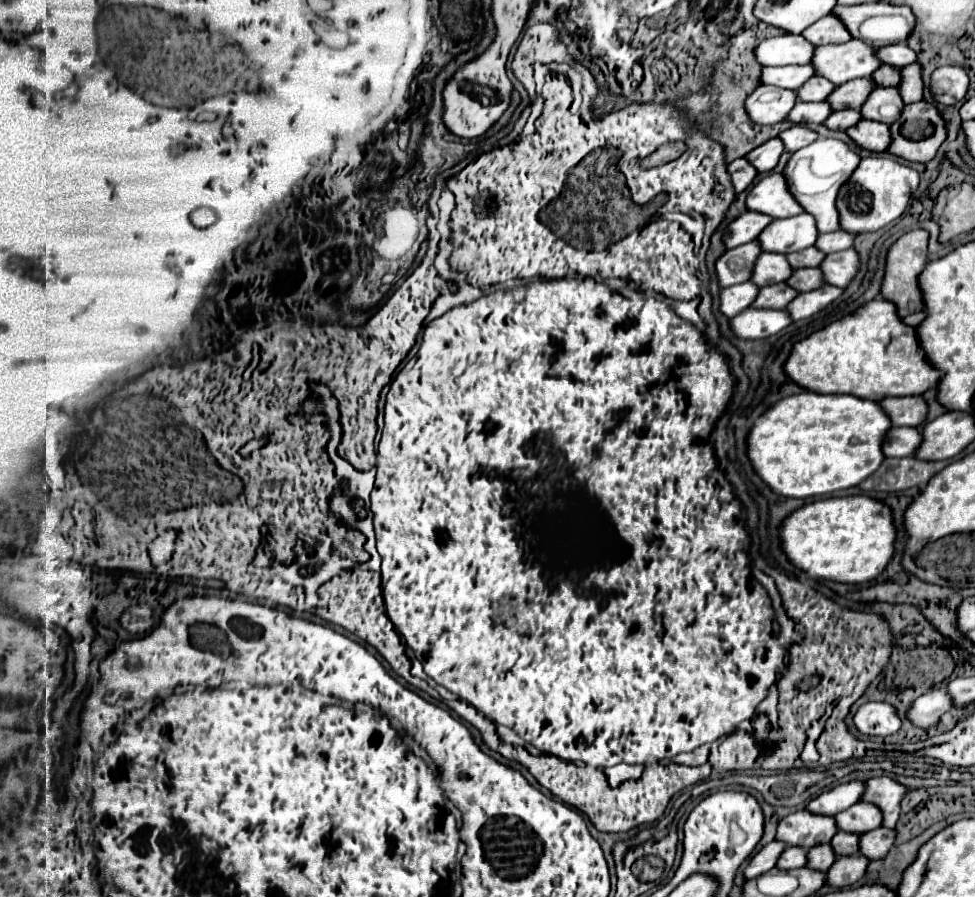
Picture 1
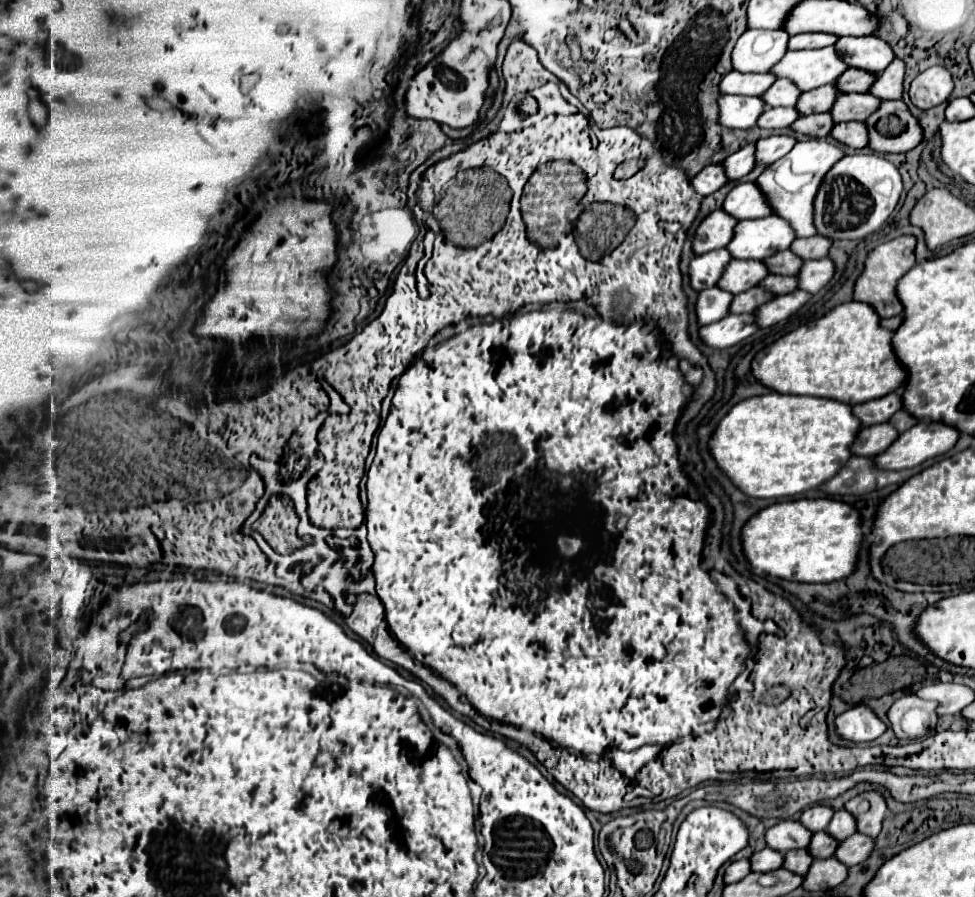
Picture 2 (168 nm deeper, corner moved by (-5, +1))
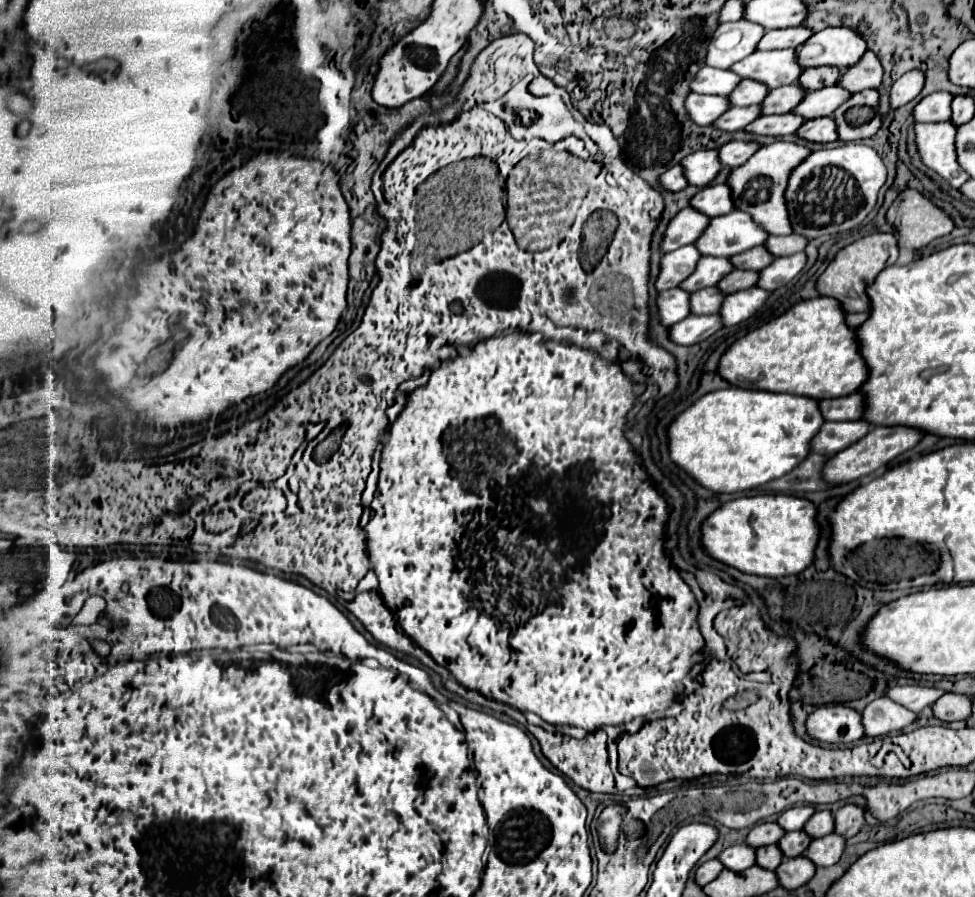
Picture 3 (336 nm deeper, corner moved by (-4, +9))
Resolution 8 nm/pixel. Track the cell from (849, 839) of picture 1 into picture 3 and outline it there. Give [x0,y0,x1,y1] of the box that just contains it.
[780,830,812,858]

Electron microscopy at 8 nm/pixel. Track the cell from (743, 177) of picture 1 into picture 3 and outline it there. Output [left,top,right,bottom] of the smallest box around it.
[662,164,688,192]

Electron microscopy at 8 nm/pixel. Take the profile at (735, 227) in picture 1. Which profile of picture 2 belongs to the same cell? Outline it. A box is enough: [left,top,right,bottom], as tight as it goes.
[693,210,737,254]

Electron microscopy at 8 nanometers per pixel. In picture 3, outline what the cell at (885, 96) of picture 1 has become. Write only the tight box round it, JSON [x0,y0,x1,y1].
[792,86,852,120]

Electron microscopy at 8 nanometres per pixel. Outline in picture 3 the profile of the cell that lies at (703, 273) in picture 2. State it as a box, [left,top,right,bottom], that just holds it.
[656,244,702,290]

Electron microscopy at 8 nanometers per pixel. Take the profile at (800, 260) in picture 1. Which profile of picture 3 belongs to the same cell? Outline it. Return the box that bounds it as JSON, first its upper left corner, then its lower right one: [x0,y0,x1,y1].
[730,246,774,272]

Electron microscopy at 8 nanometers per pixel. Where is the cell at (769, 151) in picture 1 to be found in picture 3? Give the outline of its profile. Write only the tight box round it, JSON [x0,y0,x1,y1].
[682,150,722,186]

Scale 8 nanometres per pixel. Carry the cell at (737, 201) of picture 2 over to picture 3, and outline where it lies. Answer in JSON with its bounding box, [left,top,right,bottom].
[692,184,736,218]

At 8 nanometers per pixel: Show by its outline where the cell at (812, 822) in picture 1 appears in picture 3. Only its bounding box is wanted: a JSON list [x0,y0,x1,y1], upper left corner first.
[746,822,784,848]

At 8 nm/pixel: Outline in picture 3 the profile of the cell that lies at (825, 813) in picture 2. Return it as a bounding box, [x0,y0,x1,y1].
[778,806,816,830]

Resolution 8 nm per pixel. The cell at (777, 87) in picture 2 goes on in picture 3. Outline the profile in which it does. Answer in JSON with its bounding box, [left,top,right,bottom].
[728,80,768,106]

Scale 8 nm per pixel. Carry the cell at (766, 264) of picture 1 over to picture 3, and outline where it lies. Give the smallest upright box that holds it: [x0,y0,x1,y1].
[680,256,734,292]

